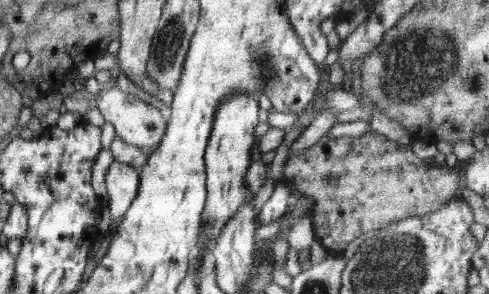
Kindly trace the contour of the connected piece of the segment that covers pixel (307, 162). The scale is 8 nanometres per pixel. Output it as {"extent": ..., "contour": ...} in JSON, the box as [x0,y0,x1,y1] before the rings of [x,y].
{"extent":[284,130,463,252],"contour":[[[370,130],[359,137],[344,136],[336,138],[324,135],[324,137],[318,139],[318,143],[316,143],[316,145],[312,145],[312,147],[308,147],[308,149],[300,151],[298,155],[288,157],[287,162],[285,163],[284,181],[289,184],[295,190],[295,192],[310,195],[312,199],[314,199],[311,215],[312,223],[314,225],[315,239],[321,242],[326,249],[333,249],[339,252],[343,251],[349,243],[354,241],[354,239],[358,239],[362,233],[381,230],[382,228],[387,227],[389,224],[399,222],[402,218],[421,216],[422,214],[427,214],[434,210],[438,210],[438,208],[446,204],[450,198],[460,196],[462,191],[461,185],[463,184],[460,167],[449,169],[446,166],[440,167],[433,165],[428,160],[425,161],[416,156],[416,154],[412,152],[412,148],[410,146],[402,146],[397,141],[387,138],[385,135],[379,134],[374,130]]]}

